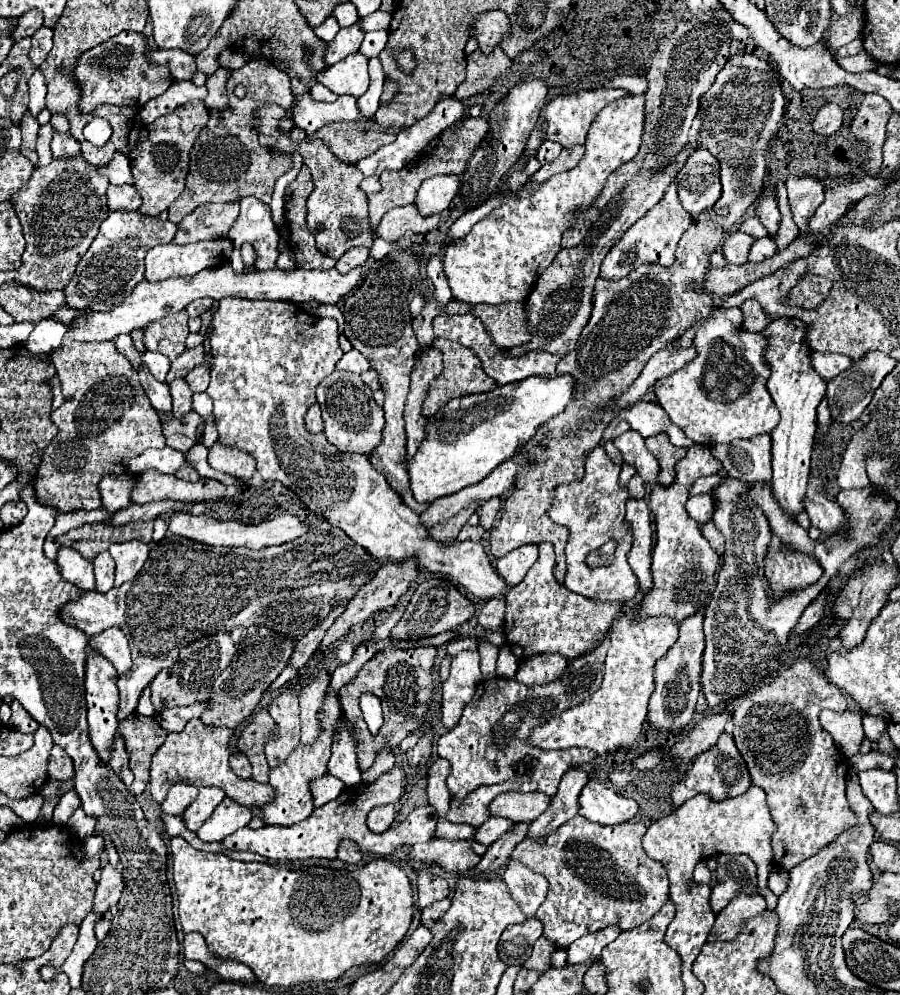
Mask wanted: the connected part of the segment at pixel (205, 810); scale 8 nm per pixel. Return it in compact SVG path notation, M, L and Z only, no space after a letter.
M202 787L198 797L186 807L186 811L182 813L184 825L190 831L200 829L200 825L212 815L212 811L216 809L216 805L220 805L220 801L224 799L224 791L216 789L216 787Z

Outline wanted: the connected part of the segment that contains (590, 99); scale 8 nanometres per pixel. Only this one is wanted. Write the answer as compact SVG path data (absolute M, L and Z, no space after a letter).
M582 89L578 93L560 95L560 97L552 99L546 105L546 139L548 141L556 141L562 147L582 145L584 139L586 139L586 133L590 129L590 123L596 119L598 111L604 109L608 103L612 103L612 101L616 101L620 97L626 97L626 95L628 93L622 91L622 89L596 89L596 91Z

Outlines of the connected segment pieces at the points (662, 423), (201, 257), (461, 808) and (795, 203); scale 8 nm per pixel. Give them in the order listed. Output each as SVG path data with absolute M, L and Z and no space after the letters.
M638 401L636 405L622 409L619 415L629 423L631 429L639 432L645 439L658 433L668 433L672 445L676 447L690 449L694 445L694 441L688 439L684 431L678 425L674 425L668 413L656 403Z
M230 239L200 241L188 245L156 245L146 255L146 279L162 281L168 277L196 275L212 265L224 265L230 259L232 243Z
M504 781L504 783L480 787L464 799L452 799L446 819L450 823L468 823L472 827L480 827L488 819L488 801L492 801L492 797L504 791L536 791L536 783L534 781Z
M794 175L786 179L786 185L788 185L788 201L794 221L804 231L808 219L824 199L824 187L814 177L794 177Z

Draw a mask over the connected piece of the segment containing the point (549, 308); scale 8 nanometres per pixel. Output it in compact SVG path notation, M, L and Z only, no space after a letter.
M686 143L684 149L676 155L676 159L660 169L650 169L632 177L628 185L624 185L622 193L614 197L602 211L600 217L588 229L584 241L572 249L562 249L552 265L538 277L534 291L526 299L526 313L530 319L532 341L528 345L520 345L510 349L512 355L520 355L528 349L550 349L550 353L570 353L590 319L592 311L592 291L596 277L600 275L600 265L612 245L624 235L624 231L634 225L648 209L652 209L666 193L666 187L674 181L676 173L684 167L688 155L698 149L700 143Z

